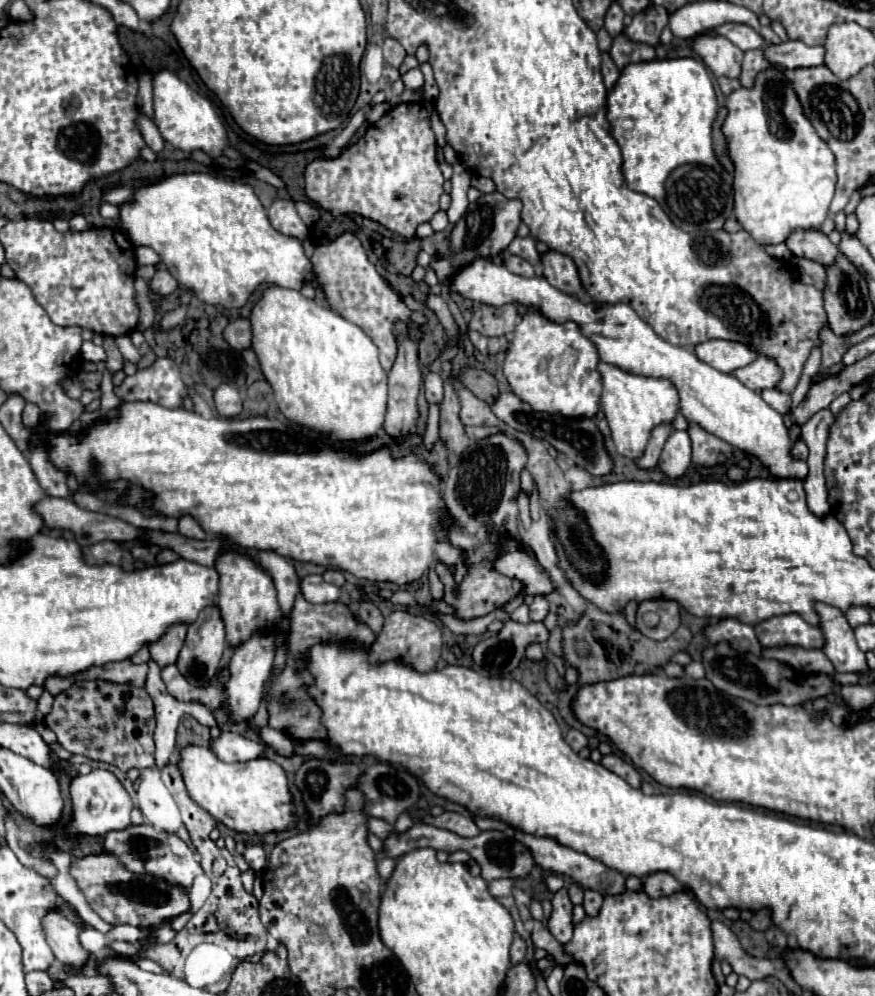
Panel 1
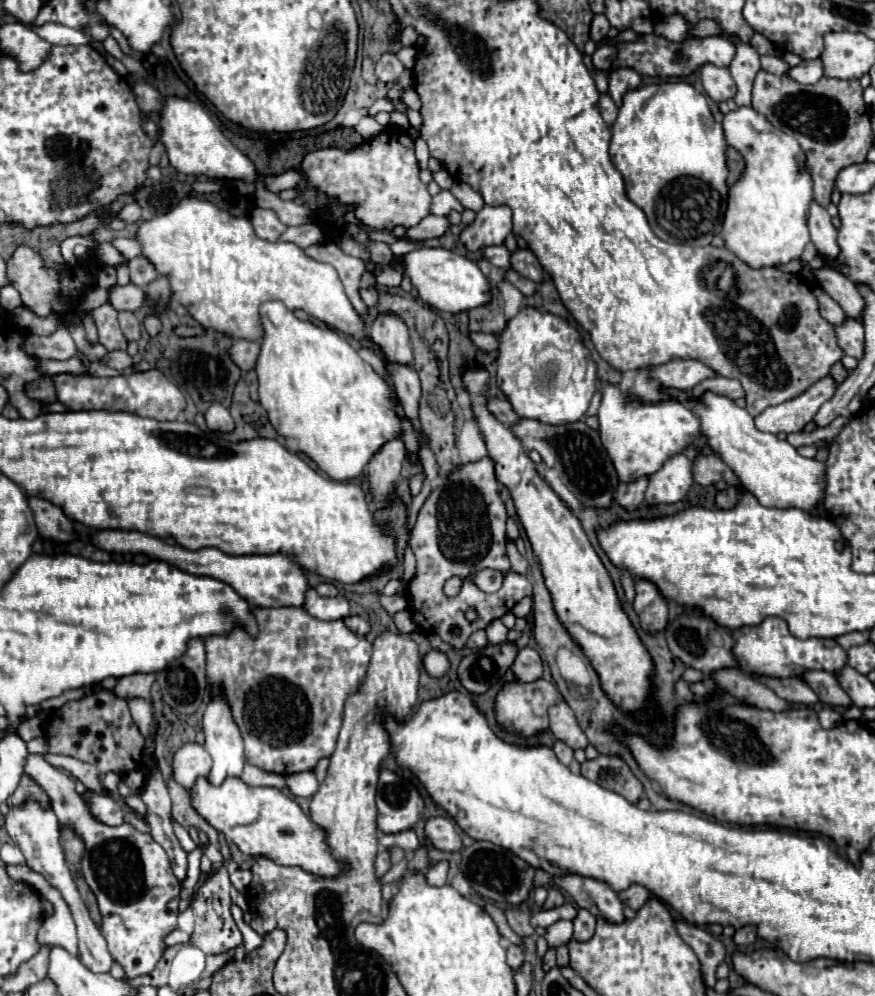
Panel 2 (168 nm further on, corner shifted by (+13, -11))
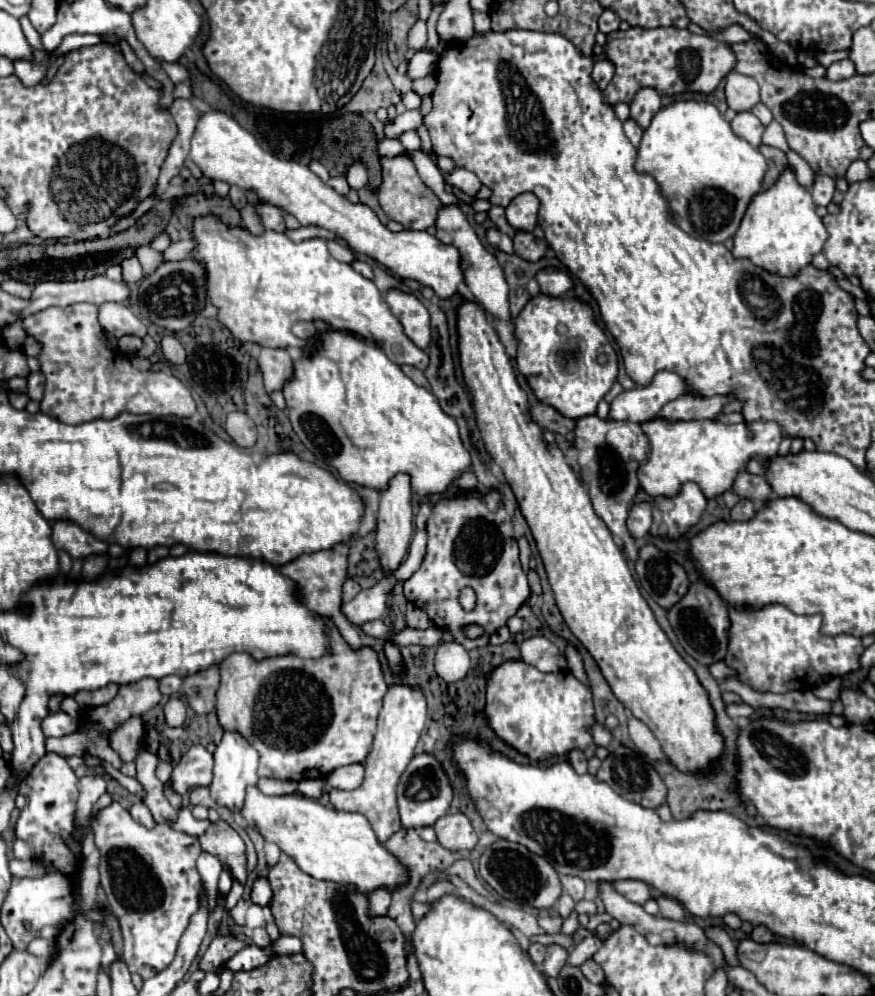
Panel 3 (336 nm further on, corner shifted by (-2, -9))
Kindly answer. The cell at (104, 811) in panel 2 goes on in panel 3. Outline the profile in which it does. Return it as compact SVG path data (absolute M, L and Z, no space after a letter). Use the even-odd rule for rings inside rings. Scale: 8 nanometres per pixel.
M139 802L139 804L135 804L135 806L131 806L131 816L139 822L139 824L143 824L145 828L153 828L155 826L155 820L153 820L153 816L151 816L151 812L149 812L149 808L143 804L143 802Z

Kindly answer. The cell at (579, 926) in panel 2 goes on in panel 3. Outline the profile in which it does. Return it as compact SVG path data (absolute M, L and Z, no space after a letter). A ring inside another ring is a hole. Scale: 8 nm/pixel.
M587 936L587 938L583 938L577 946L575 946L575 950L571 952L571 956L569 956L569 964L571 966L581 966L583 962L587 962L589 958L593 958L593 954L599 950L599 946L601 946L601 940L597 938L597 936Z

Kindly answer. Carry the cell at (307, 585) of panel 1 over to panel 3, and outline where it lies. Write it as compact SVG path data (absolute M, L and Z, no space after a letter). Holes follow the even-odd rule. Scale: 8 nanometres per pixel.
M383 578L375 586L367 588L367 590L361 590L351 602L345 602L341 606L341 610L347 616L347 620L355 626L361 626L363 622L383 618L385 616L387 590L391 590L393 584L395 584L393 578Z

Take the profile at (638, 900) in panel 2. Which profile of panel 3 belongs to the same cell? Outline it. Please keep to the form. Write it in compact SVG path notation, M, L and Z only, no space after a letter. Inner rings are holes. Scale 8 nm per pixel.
M615 880L611 882L611 886L629 902L635 902L635 904L645 904L651 898L649 886L641 880Z

